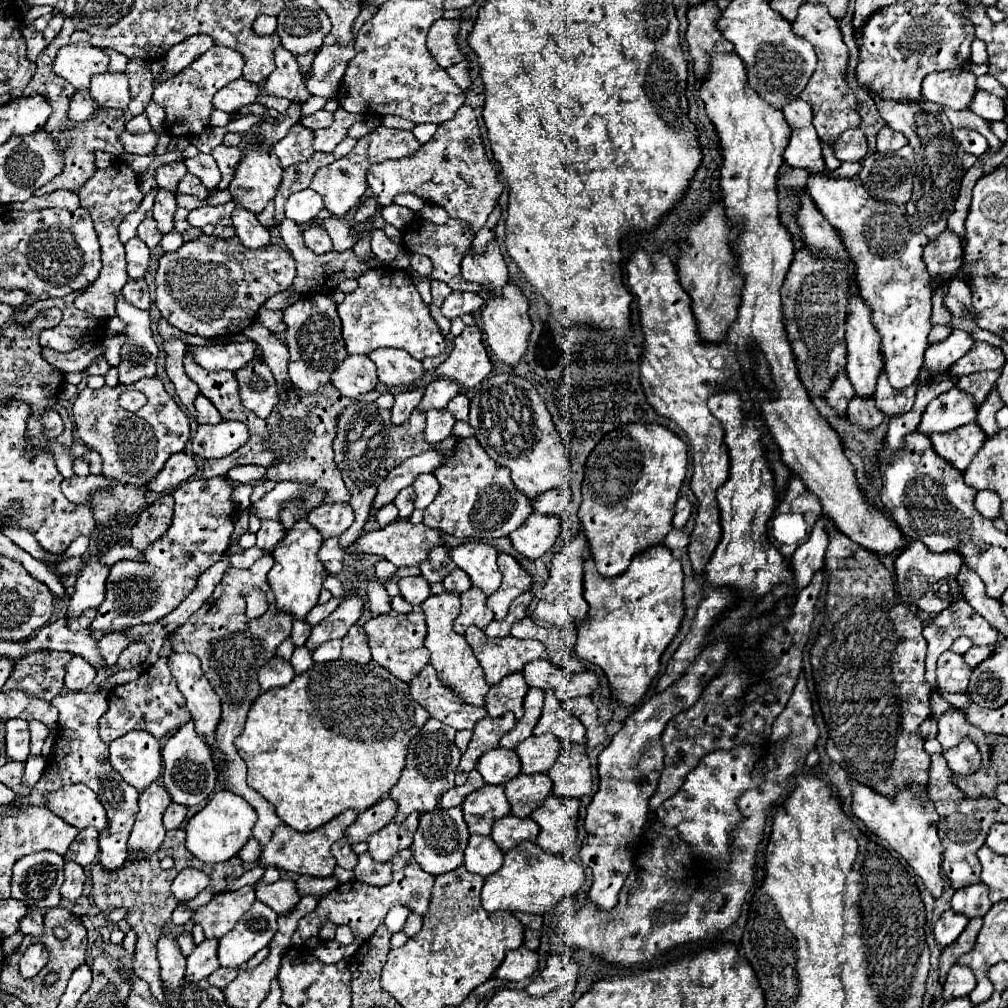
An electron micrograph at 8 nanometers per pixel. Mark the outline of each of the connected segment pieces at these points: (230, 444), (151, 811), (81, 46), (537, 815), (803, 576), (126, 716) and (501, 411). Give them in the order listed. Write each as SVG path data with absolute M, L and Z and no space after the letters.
M222 420L216 426L198 426L196 436L192 438L192 450L196 456L224 458L248 442L248 430L242 422Z
M154 782L150 788L140 792L140 810L132 828L132 834L128 838L128 858L124 864L132 864L136 858L148 858L156 854L164 840L164 826L162 826L162 814L172 802L170 794Z
M78 42L58 50L52 70L68 80L76 90L82 90L90 86L90 78L94 74L104 74L108 70L108 62L110 58L102 52L102 48L88 42Z
M548 796L544 806L530 816L540 826L536 844L550 854L562 854L562 850L572 846L578 834L578 808L580 800L576 798Z
M820 516L812 528L810 538L792 554L792 570L796 576L796 588L802 590L816 570L824 566L824 554L828 548L828 518Z
M158 658L148 670L144 670L140 674L138 680L110 690L108 710L100 718L100 738L104 742L112 742L130 730L146 730L152 736L162 738L168 732L178 730L190 718L192 716L190 716L190 710L186 708L184 696L180 694L180 690L176 690L176 682L172 682L172 674L168 670L168 660Z
M510 372L484 380L478 388L474 388L468 424L476 430L476 440L486 454L500 466L510 468L514 486L528 500L534 502L536 496L564 482L564 474L568 470L564 444L560 442L558 430L552 426L544 400L528 380Z

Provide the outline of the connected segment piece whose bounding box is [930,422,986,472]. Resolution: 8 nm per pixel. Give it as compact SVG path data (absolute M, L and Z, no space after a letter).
M964 424L956 430L950 430L948 434L932 434L932 446L934 450L948 462L952 462L958 470L966 470L972 462L972 458L978 454L978 450L984 446L986 436L982 430L972 424Z

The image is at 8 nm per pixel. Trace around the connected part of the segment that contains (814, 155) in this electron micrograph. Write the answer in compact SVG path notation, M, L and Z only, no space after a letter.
M788 98L788 104L782 108L786 122L792 130L788 146L784 150L784 162L794 168L806 168L808 172L824 170L820 138L812 126L812 108L808 102Z

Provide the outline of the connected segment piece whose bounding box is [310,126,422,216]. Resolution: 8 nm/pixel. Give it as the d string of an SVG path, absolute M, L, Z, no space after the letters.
M386 126L374 128L370 134L358 140L358 144L348 152L344 158L334 160L330 166L316 170L314 180L310 184L312 190L316 190L324 198L324 206L334 214L334 216L344 216L348 210L360 204L368 184L366 184L366 172L370 166L380 164L390 158L402 158L402 156L412 156L422 148L422 144L414 138L412 132L408 130L392 130Z

